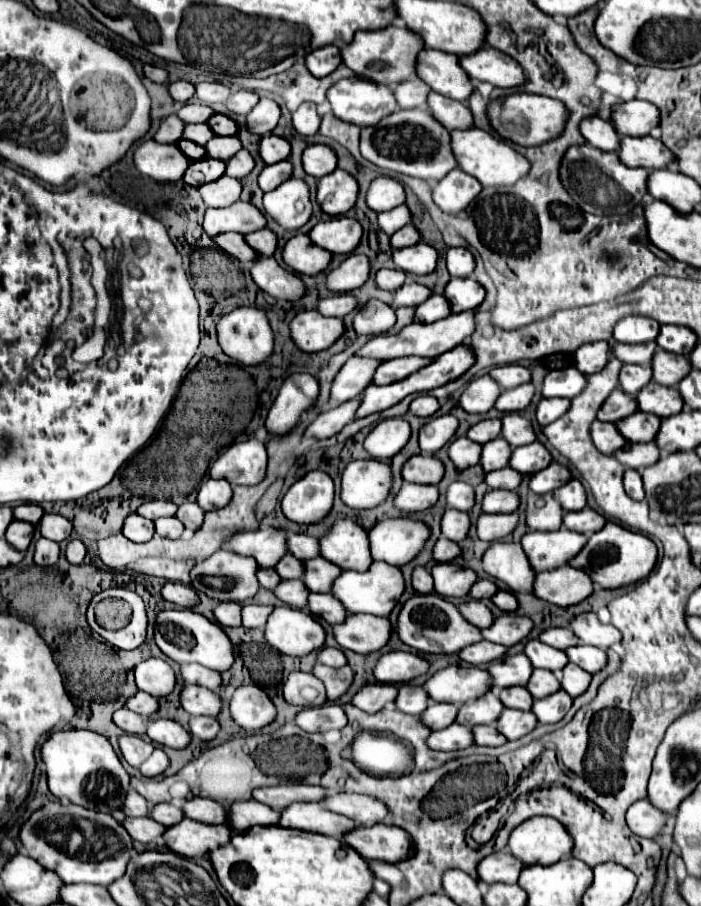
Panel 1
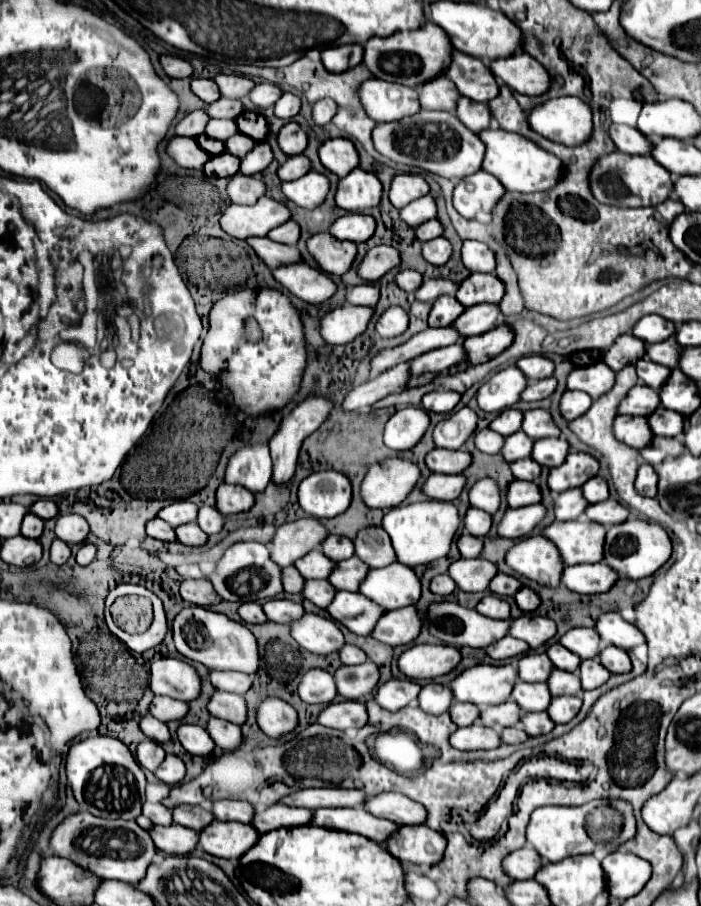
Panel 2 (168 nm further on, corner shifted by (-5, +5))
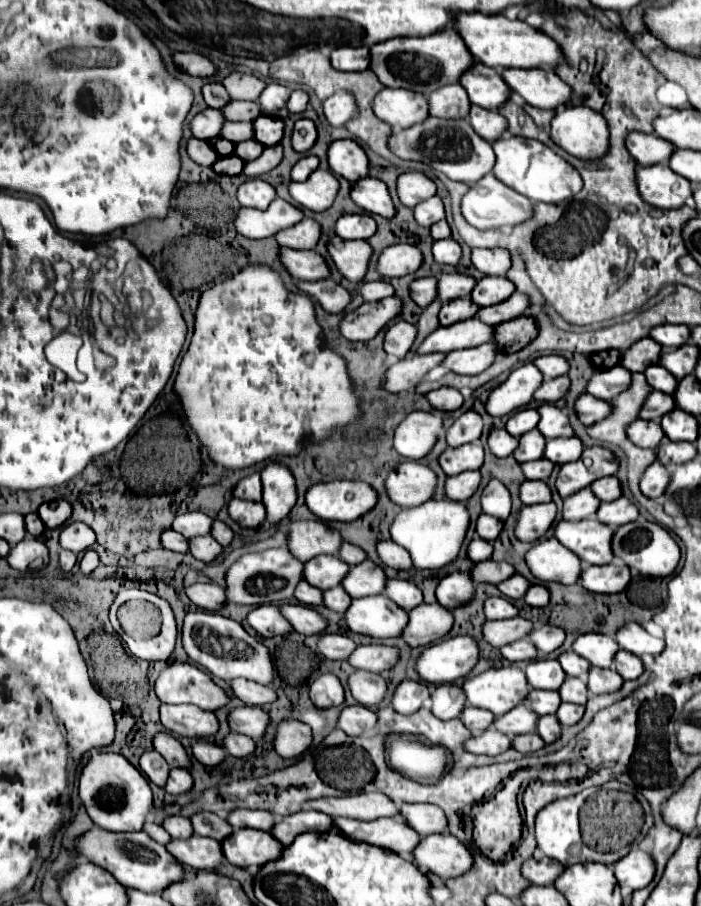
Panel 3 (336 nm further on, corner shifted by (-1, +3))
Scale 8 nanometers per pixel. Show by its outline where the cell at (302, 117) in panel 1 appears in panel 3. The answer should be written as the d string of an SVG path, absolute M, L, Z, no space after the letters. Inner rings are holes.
M337 92L323 102L323 114L331 126L343 126L357 112L355 100L349 92Z

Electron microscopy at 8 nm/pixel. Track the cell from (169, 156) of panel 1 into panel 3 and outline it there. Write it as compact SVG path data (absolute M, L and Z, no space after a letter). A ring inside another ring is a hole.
M189 138L187 154L193 162L197 162L201 166L211 166L219 158L217 152L205 140L197 140L197 138Z

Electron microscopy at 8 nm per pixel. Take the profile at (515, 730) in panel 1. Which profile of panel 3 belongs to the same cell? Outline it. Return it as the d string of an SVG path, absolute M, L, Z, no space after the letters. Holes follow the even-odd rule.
M541 716L539 722L537 722L537 734L549 744L553 740L559 738L561 734L561 726L559 726L559 720L557 716Z

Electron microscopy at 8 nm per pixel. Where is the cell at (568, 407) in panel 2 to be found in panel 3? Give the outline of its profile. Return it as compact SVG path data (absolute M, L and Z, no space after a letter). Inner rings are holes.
M581 394L575 400L575 412L585 426L591 426L591 424L603 420L611 412L611 404L605 400L599 400L591 394Z

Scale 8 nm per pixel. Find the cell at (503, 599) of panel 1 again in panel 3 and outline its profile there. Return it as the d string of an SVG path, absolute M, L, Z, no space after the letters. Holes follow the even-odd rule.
M531 586L527 590L527 594L523 596L523 600L529 604L529 606L547 606L549 602L549 592L547 588L543 586Z

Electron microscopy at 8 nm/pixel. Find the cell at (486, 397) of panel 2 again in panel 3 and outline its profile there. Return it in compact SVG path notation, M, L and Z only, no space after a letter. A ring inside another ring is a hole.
M531 362L515 368L505 382L501 382L497 388L489 392L489 398L485 402L487 414L505 416L521 406L527 406L541 382L543 376Z

